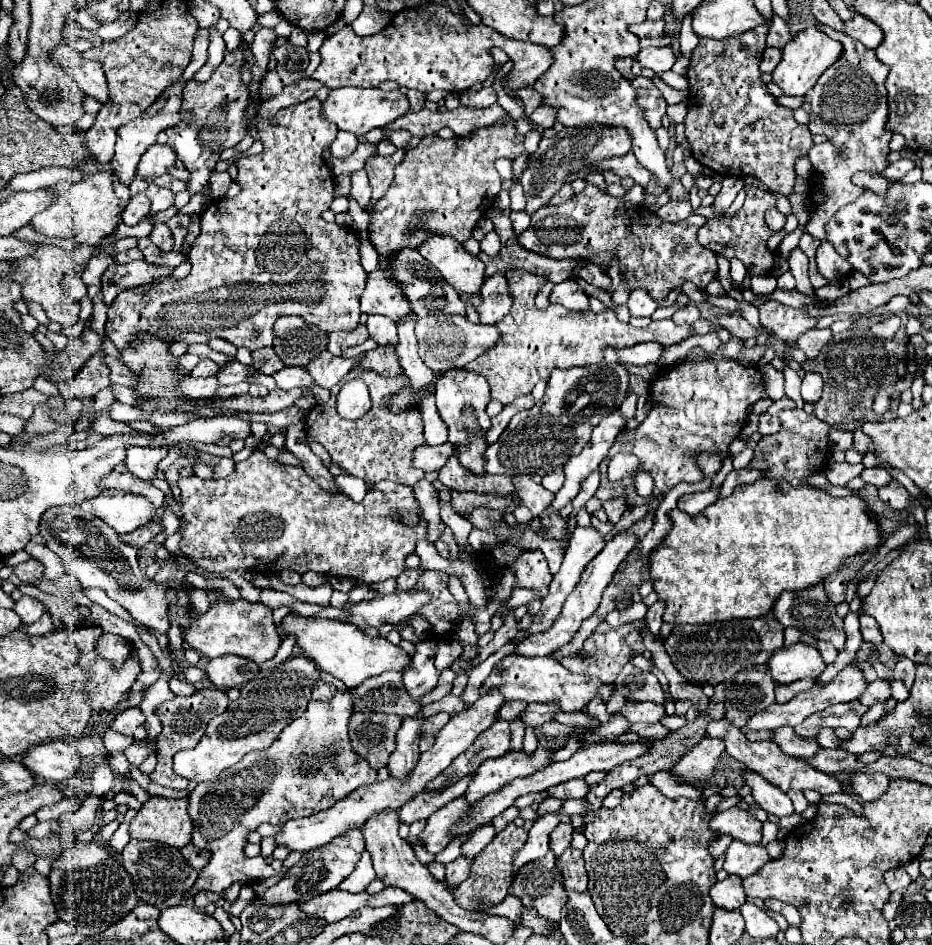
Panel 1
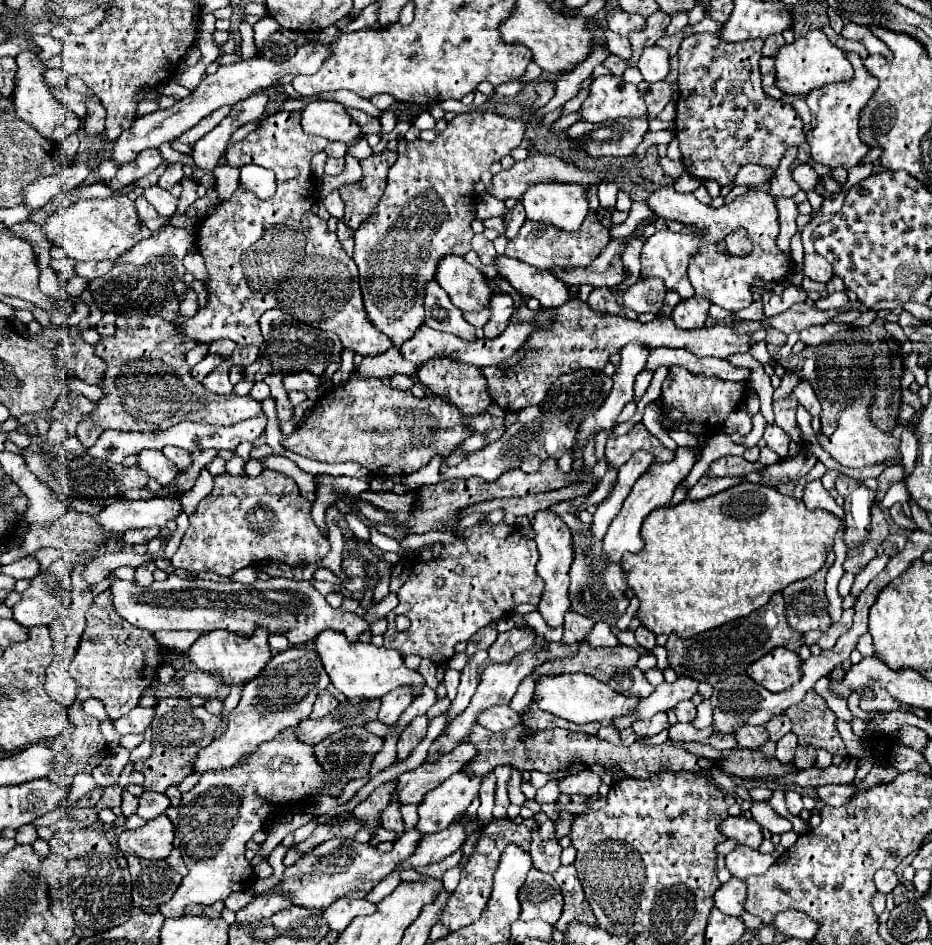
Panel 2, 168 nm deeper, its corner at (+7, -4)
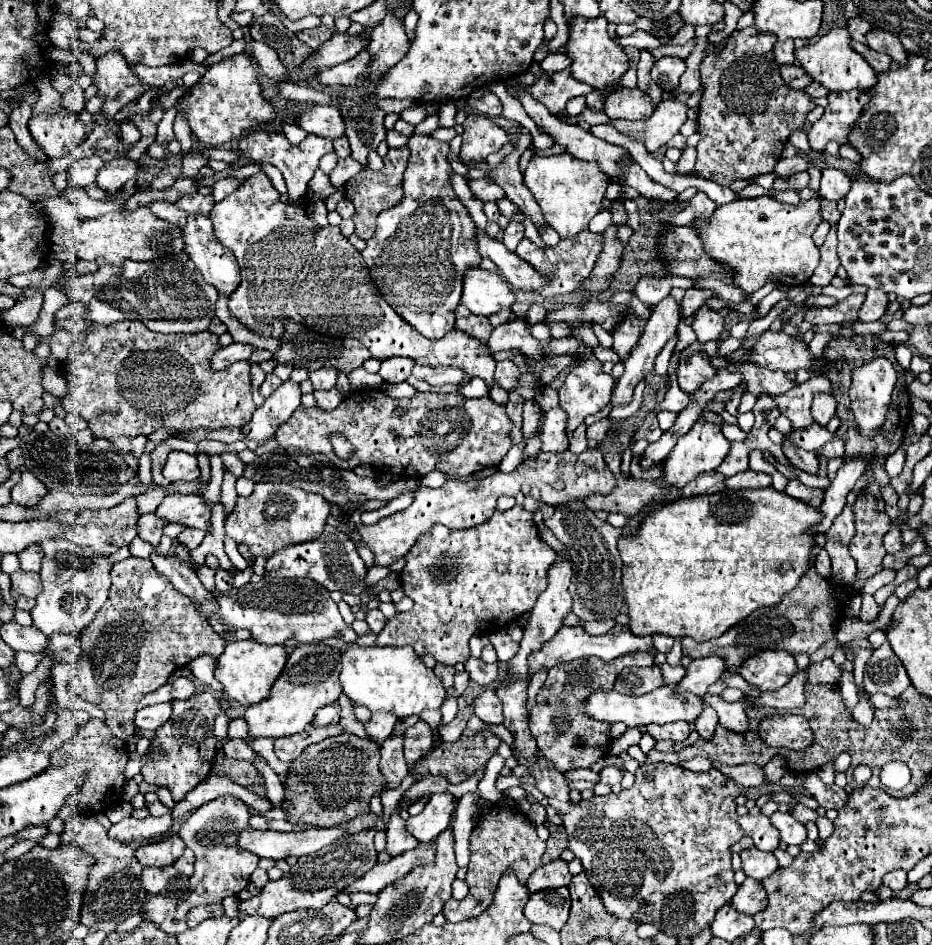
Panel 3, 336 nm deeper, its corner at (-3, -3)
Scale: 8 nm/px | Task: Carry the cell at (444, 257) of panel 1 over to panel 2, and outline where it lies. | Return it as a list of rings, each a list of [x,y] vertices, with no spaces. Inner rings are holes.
[[[447,254],[443,256],[439,262],[437,262],[437,270],[435,270],[435,280],[439,282],[439,286],[449,294],[451,302],[459,308],[459,310],[481,310],[489,304],[489,298],[491,298],[491,288],[487,284],[487,280],[483,278],[483,274],[467,264],[463,260],[463,256],[453,256],[453,254]]]

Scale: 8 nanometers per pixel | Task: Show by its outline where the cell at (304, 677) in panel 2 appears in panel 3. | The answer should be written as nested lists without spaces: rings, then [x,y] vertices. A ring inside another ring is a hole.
[[[325,643],[299,645],[287,659],[285,671],[279,675],[271,689],[271,697],[259,705],[245,711],[245,721],[253,739],[257,737],[289,737],[303,731],[319,707],[331,705],[339,699],[339,669],[341,669],[341,649],[329,647]]]

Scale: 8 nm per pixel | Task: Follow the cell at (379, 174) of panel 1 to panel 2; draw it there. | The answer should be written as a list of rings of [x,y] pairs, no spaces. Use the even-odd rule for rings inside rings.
[[[385,150],[381,154],[373,154],[367,160],[359,162],[363,168],[363,178],[359,182],[355,182],[353,186],[339,188],[341,200],[345,204],[343,220],[351,228],[357,228],[365,218],[369,218],[373,208],[377,206],[377,202],[385,190],[387,170],[395,164],[395,160],[397,160],[397,154],[389,152],[389,150]]]

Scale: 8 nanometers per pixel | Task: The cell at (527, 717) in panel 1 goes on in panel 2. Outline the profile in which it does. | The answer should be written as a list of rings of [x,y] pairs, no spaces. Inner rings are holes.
[[[491,706],[489,710],[485,710],[485,714],[481,714],[479,724],[485,726],[487,730],[501,732],[501,730],[509,730],[523,724],[523,718],[519,712],[511,710],[509,706]]]

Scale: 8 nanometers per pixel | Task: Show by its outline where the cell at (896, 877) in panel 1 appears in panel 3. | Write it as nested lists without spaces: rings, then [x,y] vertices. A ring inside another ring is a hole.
[[[899,869],[891,871],[891,873],[887,873],[883,877],[883,885],[889,887],[889,889],[893,889],[893,891],[901,891],[901,889],[907,887],[907,873],[899,871]]]

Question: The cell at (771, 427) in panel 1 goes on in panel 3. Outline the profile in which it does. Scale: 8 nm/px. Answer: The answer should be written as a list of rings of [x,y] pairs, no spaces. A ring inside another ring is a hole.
[[[783,445],[783,453],[793,461],[793,465],[809,475],[817,475],[819,473],[819,461],[815,451],[803,451],[803,449],[795,449],[791,445]]]

